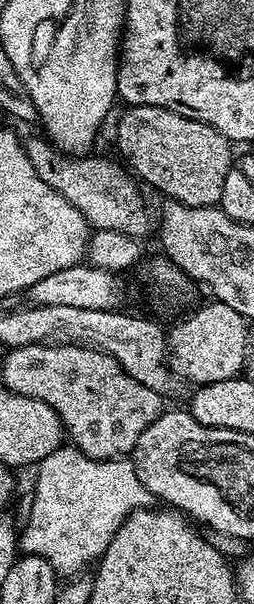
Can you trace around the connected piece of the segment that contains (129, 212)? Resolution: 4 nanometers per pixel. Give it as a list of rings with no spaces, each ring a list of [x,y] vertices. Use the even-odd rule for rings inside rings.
[[[44,137],[24,140],[25,152],[35,168],[35,173],[43,177],[47,185],[51,185],[83,217],[89,222],[93,231],[115,229],[115,233],[127,233],[131,237],[141,239],[152,232],[155,219],[149,216],[149,207],[145,204],[142,184],[116,158],[93,159],[94,157],[70,157],[60,154],[56,147]]]

